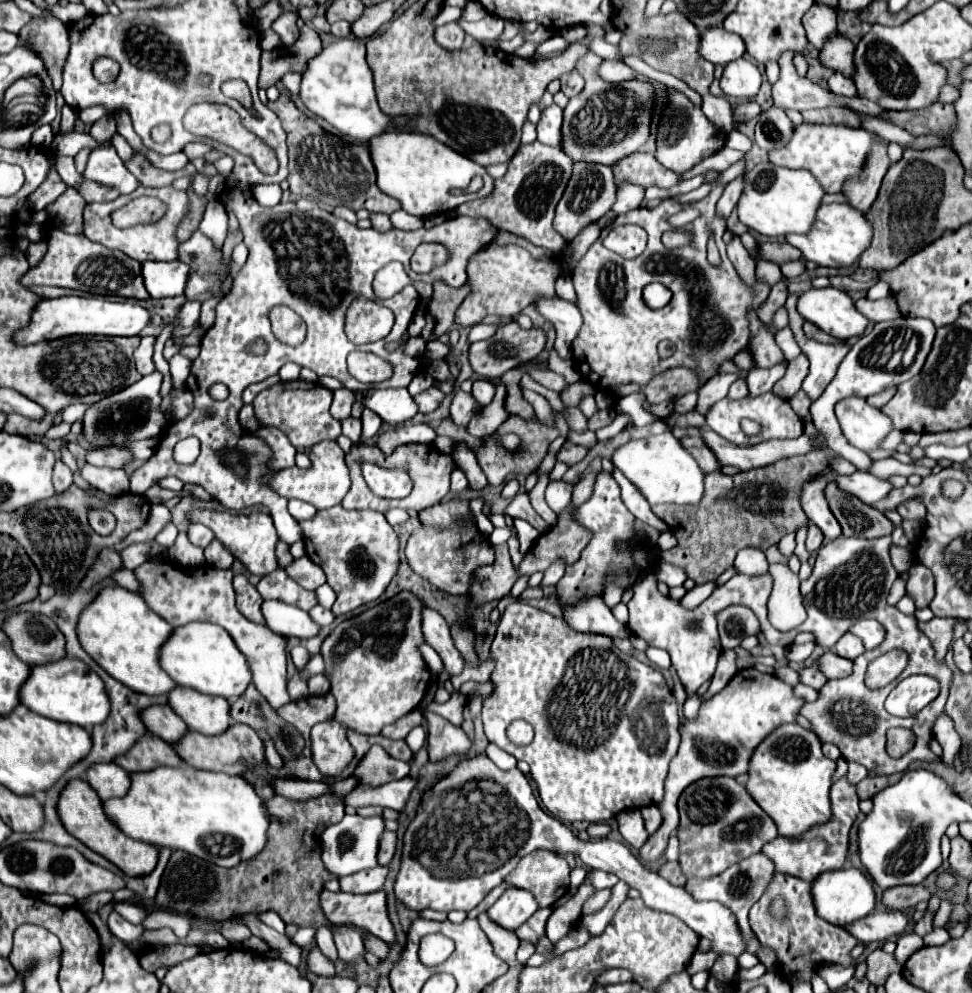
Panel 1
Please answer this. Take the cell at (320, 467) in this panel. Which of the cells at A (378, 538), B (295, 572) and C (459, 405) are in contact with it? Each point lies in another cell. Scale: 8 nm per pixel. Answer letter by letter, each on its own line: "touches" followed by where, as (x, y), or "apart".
A: touches (329, 507)
B: apart
C: apart

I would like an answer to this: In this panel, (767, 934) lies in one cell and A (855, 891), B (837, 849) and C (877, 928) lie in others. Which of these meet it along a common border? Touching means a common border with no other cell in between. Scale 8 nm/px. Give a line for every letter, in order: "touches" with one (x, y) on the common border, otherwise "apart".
A: touches (817, 912)
B: touches (794, 876)
C: touches (850, 934)

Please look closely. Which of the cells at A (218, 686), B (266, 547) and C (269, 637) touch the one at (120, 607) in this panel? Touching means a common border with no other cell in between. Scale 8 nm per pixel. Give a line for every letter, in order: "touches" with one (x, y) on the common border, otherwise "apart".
A: touches (159, 662)
B: apart
C: touches (153, 610)

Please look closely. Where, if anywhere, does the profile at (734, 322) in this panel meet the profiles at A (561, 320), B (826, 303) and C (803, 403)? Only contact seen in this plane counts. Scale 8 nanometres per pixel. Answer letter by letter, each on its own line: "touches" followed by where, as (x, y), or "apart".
A: touches (579, 328)
B: apart
C: apart

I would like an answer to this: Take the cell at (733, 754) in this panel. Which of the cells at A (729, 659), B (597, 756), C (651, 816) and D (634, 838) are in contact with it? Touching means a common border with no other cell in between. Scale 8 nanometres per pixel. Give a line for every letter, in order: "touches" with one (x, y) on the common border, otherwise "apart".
A: touches (721, 689)
B: touches (668, 765)
C: touches (661, 820)
D: touches (645, 842)

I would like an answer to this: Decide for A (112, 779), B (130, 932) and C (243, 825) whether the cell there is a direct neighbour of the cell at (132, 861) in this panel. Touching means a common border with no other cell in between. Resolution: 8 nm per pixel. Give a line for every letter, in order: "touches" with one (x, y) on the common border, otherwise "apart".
A: touches (93, 789)
B: apart
C: touches (125, 832)

